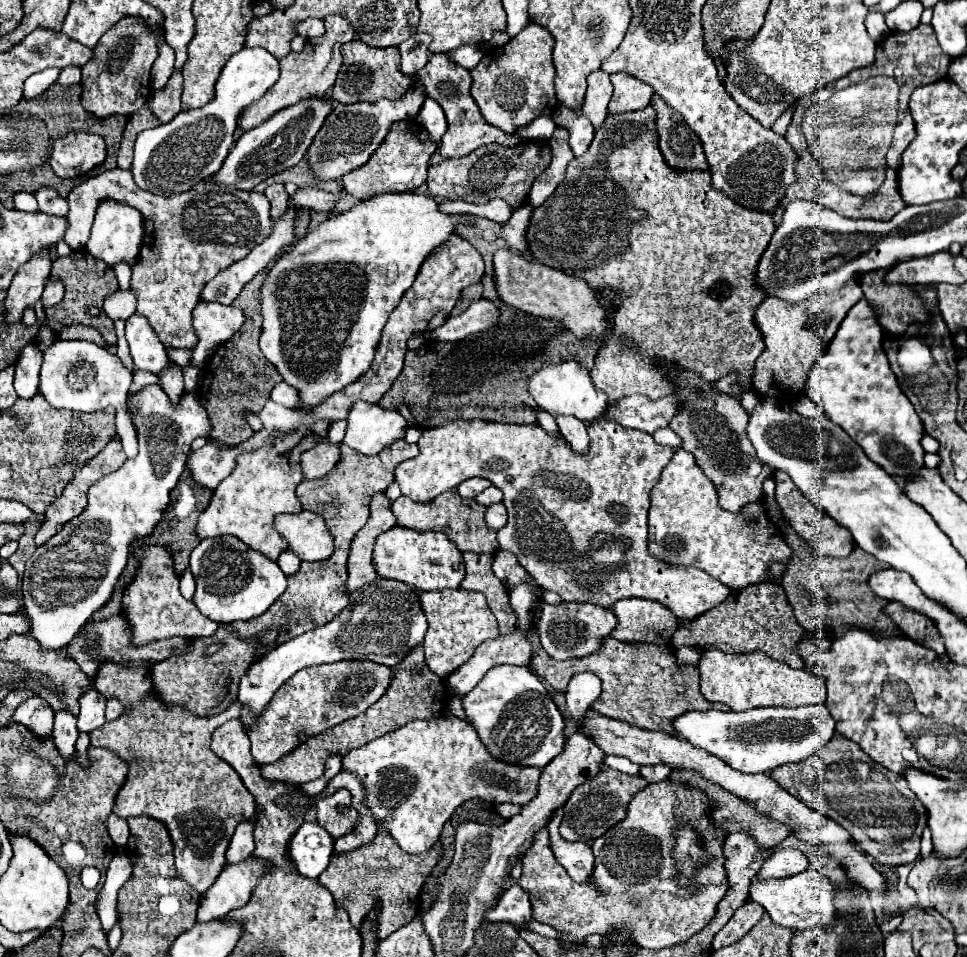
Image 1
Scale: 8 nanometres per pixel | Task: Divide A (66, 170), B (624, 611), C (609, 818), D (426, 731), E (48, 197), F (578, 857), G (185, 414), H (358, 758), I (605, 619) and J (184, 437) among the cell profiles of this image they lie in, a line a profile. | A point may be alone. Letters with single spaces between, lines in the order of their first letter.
A
B
C
D H
E
F
G J
I

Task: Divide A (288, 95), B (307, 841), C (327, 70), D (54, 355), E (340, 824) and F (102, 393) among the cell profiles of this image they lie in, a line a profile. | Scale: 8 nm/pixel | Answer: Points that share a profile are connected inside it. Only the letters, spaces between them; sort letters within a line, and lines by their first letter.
A C
B
D F
E

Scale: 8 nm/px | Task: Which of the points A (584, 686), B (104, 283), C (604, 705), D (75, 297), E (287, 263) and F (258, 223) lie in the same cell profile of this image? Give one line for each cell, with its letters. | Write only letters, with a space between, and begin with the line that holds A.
A
B D
C
E
F

